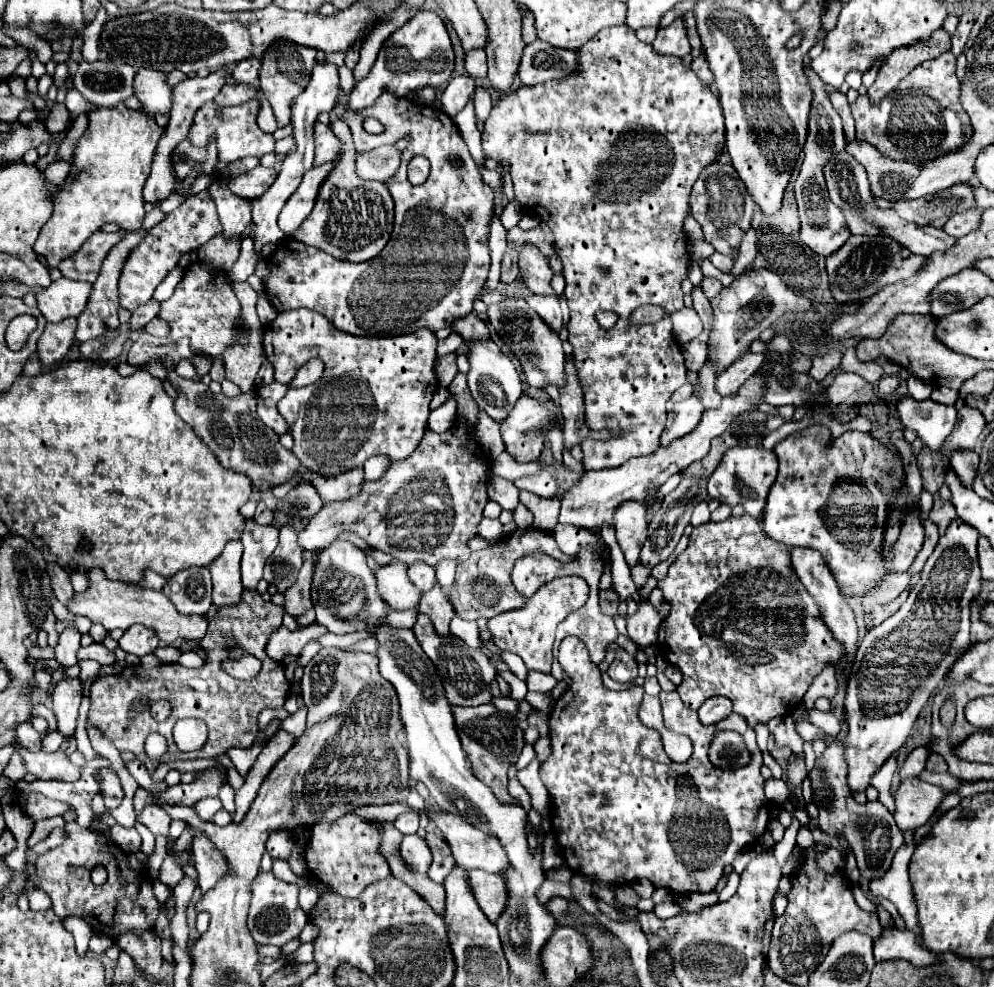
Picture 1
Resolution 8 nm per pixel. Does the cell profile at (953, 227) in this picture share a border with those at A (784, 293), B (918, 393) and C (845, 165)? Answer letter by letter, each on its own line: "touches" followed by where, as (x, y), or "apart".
A: apart
B: apart
C: touches (948, 234)

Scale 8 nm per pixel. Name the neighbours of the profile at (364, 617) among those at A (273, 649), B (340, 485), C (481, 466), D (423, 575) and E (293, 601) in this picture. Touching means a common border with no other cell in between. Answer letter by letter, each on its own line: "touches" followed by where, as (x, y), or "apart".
A: touches (322, 625)
B: apart
C: touches (324, 546)
D: apart
E: touches (311, 581)

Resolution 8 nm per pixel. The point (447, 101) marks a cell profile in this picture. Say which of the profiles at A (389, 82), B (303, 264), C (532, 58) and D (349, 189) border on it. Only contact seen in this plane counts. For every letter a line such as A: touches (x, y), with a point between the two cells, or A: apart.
A: touches (447, 82)
B: touches (447, 114)
C: apart
D: apart

